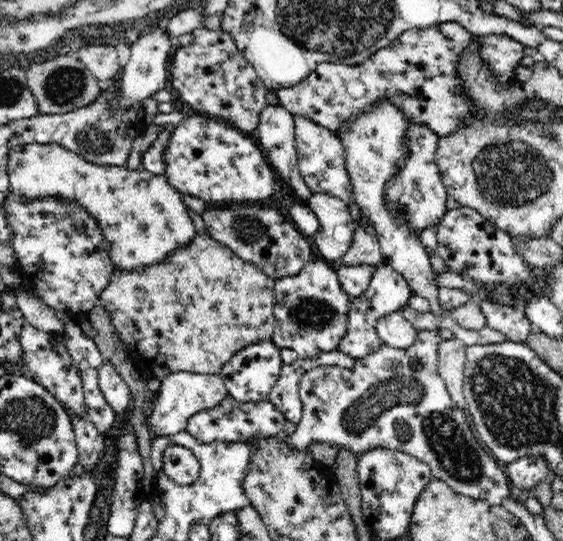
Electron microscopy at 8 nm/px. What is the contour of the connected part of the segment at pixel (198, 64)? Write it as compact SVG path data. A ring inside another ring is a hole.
M195 30L195 42L187 48L181 46L177 56L173 56L171 66L173 88L179 90L179 96L199 112L213 114L223 118L223 124L231 124L239 132L249 132L261 124L261 112L269 104L269 90L259 74L249 64L249 60L239 52L233 36L225 30Z

